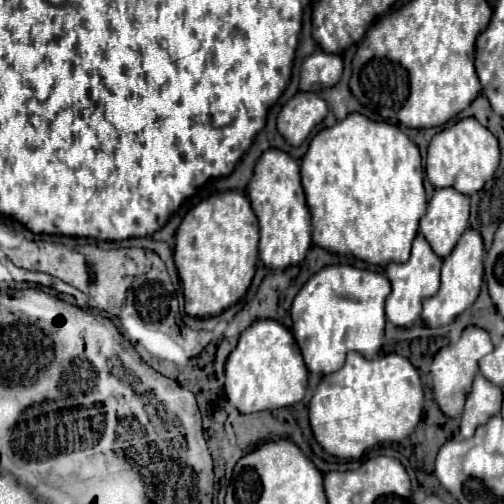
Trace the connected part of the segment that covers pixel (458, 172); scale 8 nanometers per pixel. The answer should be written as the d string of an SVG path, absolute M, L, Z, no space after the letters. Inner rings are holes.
M464 118L454 126L438 132L428 146L426 176L434 188L454 188L466 196L482 190L494 176L500 162L500 148L494 134L476 118Z

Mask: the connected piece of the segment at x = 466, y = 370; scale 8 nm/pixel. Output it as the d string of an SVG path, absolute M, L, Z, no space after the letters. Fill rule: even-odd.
M468 326L460 340L456 344L450 344L450 346L444 346L436 356L434 356L434 362L430 366L430 372L432 372L432 378L434 378L434 398L440 406L440 410L450 416L450 418L458 418L464 410L464 400L472 388L472 380L478 372L478 360L486 354L490 354L494 350L492 346L492 340L488 336L486 330L482 328L476 328L476 326Z

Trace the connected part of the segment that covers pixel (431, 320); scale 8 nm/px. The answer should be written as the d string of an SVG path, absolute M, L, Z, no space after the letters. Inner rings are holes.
M468 228L462 238L458 240L456 248L452 250L454 254L446 256L442 262L442 272L440 272L440 290L436 296L424 300L424 310L422 310L422 320L428 328L440 328L440 326L448 326L456 320L458 314L462 314L466 308L470 308L474 304L474 300L480 294L480 286L482 286L482 276L484 276L484 266L482 266L482 258L484 258L484 244L482 244L482 236L478 236L478 232L474 232L472 228Z

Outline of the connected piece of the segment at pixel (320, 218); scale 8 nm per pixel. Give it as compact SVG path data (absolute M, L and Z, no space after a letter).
M350 114L332 128L320 130L300 162L302 186L312 214L312 242L328 252L348 254L372 266L406 262L418 222L426 212L426 192L418 146L394 124L374 122L362 114Z

